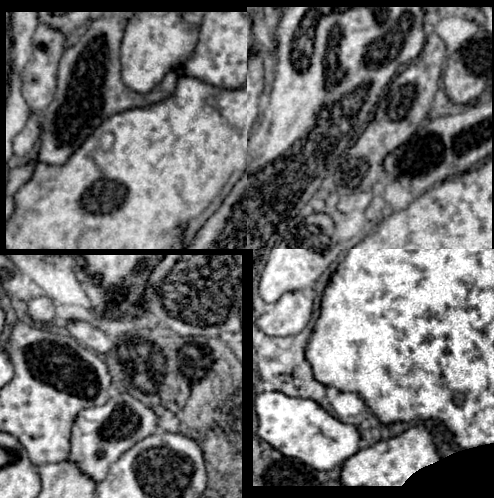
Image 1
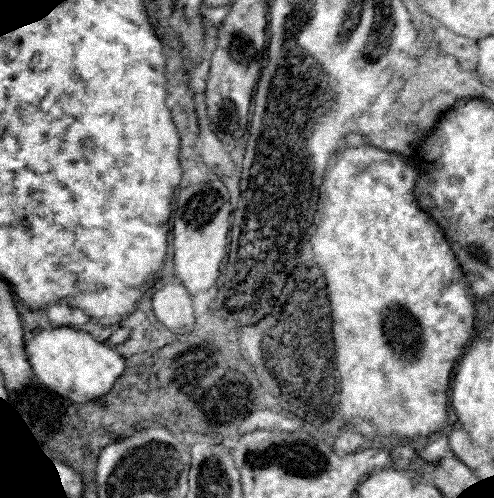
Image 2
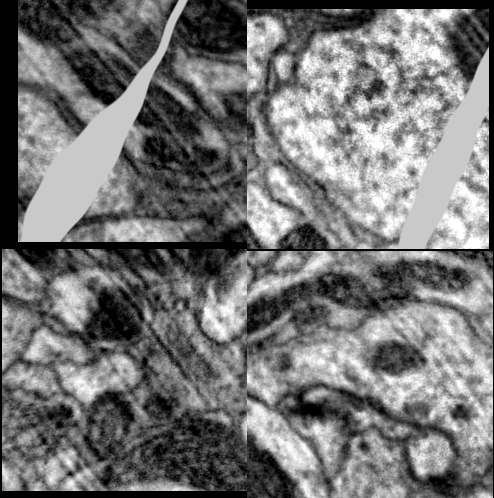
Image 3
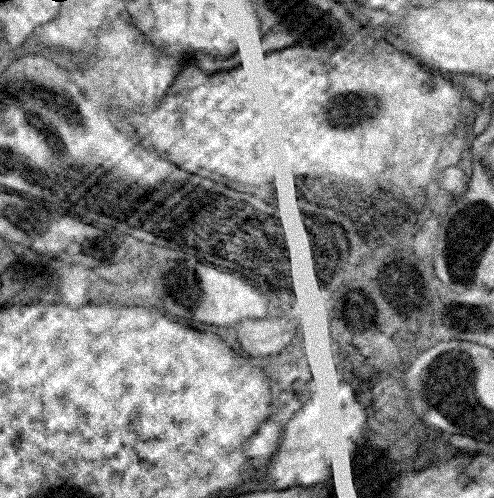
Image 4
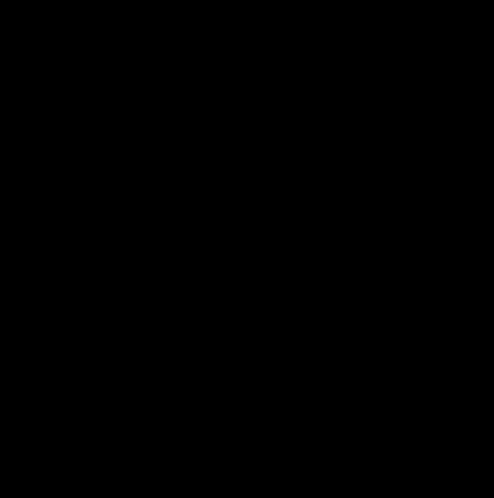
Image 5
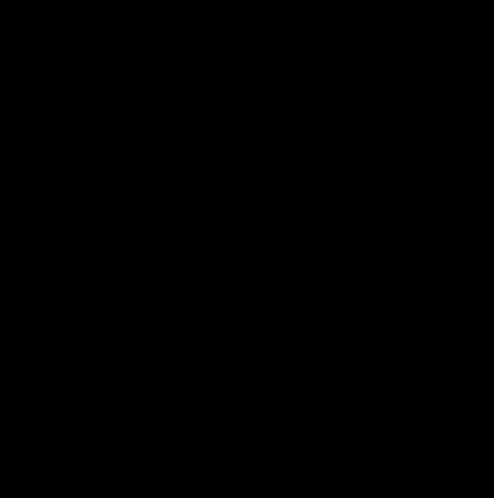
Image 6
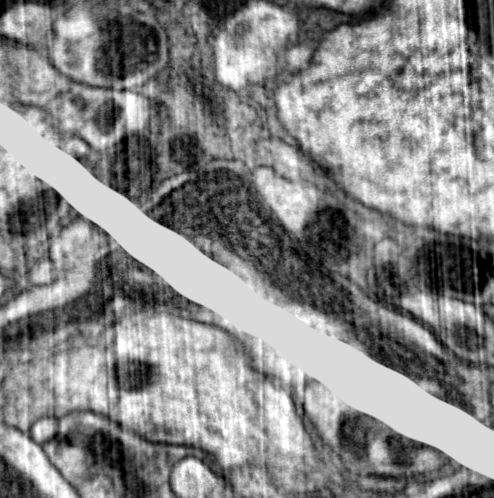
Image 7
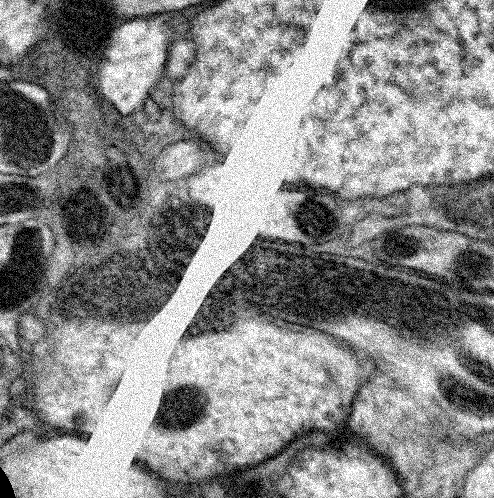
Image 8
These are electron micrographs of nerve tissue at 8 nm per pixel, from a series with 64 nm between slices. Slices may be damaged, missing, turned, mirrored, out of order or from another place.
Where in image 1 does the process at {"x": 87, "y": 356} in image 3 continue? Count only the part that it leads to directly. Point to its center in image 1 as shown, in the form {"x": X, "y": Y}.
{"x": 66, "y": 493}

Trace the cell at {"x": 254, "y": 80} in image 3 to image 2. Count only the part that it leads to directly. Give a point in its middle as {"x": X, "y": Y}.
{"x": 66, "y": 360}

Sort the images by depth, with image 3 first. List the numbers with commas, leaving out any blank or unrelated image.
3, 7, 1, 4, 8, 2

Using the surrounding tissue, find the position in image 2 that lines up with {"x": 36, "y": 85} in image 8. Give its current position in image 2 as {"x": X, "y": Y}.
{"x": 100, "y": 456}

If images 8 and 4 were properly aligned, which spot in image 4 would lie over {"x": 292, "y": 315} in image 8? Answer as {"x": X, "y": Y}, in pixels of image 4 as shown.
{"x": 206, "y": 184}

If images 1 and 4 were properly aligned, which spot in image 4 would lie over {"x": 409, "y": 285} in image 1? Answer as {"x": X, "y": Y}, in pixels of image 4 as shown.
{"x": 132, "y": 383}

